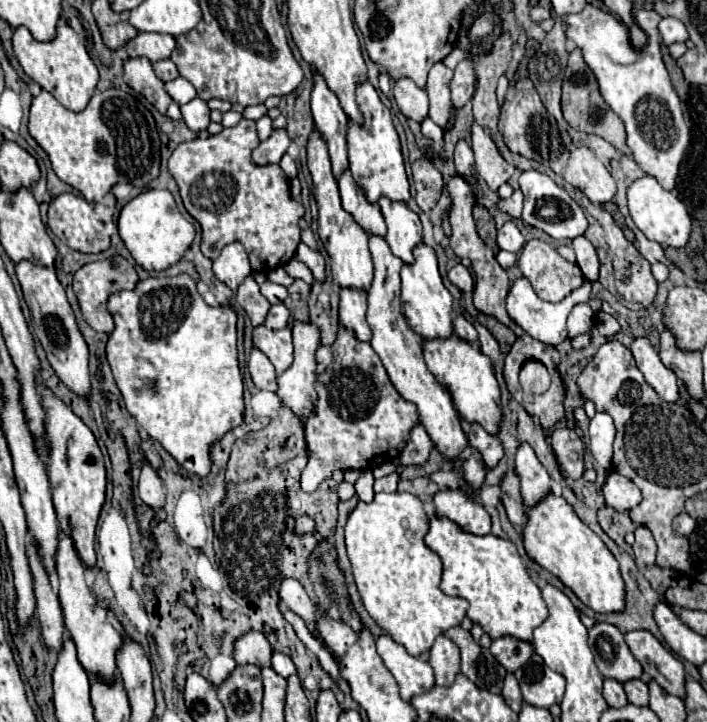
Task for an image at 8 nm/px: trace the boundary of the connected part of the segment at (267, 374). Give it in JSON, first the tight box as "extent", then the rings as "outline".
{"extent":[248,348,276,392],"outline":[[[254,348],[250,352],[250,360],[248,360],[248,372],[252,376],[252,382],[258,390],[270,390],[276,392],[276,372],[272,362],[258,350]]]}

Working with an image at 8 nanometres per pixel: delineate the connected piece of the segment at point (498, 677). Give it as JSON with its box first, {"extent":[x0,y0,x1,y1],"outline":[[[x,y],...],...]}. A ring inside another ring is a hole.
{"extent":[446,626,506,694],"outline":[[[460,626],[450,628],[446,636],[460,648],[462,674],[466,674],[466,678],[470,678],[478,688],[490,690],[492,694],[500,694],[506,670],[496,662],[490,650],[478,646],[472,640],[470,632],[462,630]]]}

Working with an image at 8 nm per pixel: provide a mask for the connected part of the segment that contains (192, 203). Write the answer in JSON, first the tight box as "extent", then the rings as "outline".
{"extent":[168,118,304,274],"outline":[[[244,118],[238,126],[224,128],[206,140],[182,142],[172,152],[168,170],[180,188],[188,214],[202,226],[202,254],[216,260],[224,246],[240,242],[248,252],[252,270],[268,274],[292,260],[300,242],[298,220],[304,216],[304,204],[292,198],[288,176],[280,166],[252,164],[250,154],[258,144],[256,122]]]}

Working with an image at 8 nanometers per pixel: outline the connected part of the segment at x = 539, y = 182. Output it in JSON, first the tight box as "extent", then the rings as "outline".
{"extent":[520,170,588,240],"outline":[[[528,170],[520,176],[520,190],[524,194],[524,208],[522,208],[522,220],[538,230],[544,230],[554,240],[572,240],[576,236],[582,236],[588,228],[588,220],[582,212],[582,208],[568,196],[564,188],[560,188],[552,178],[548,178],[542,172]]]}

